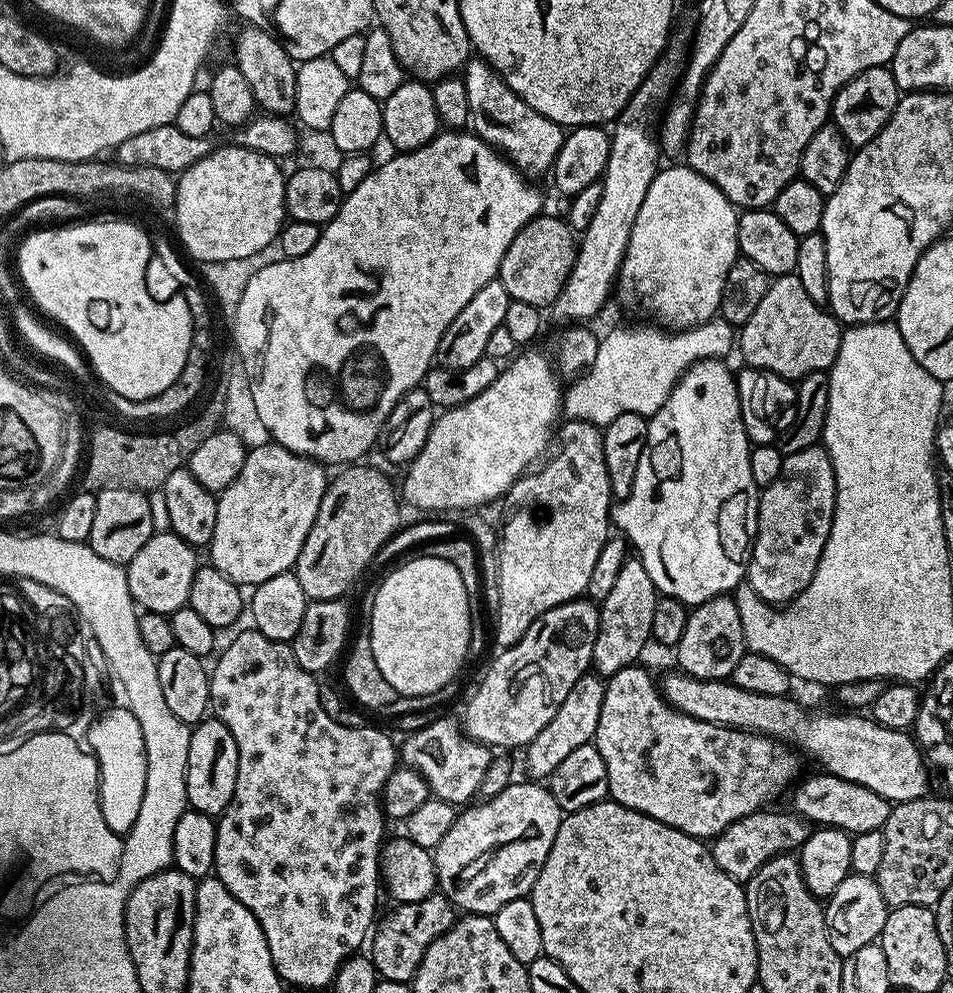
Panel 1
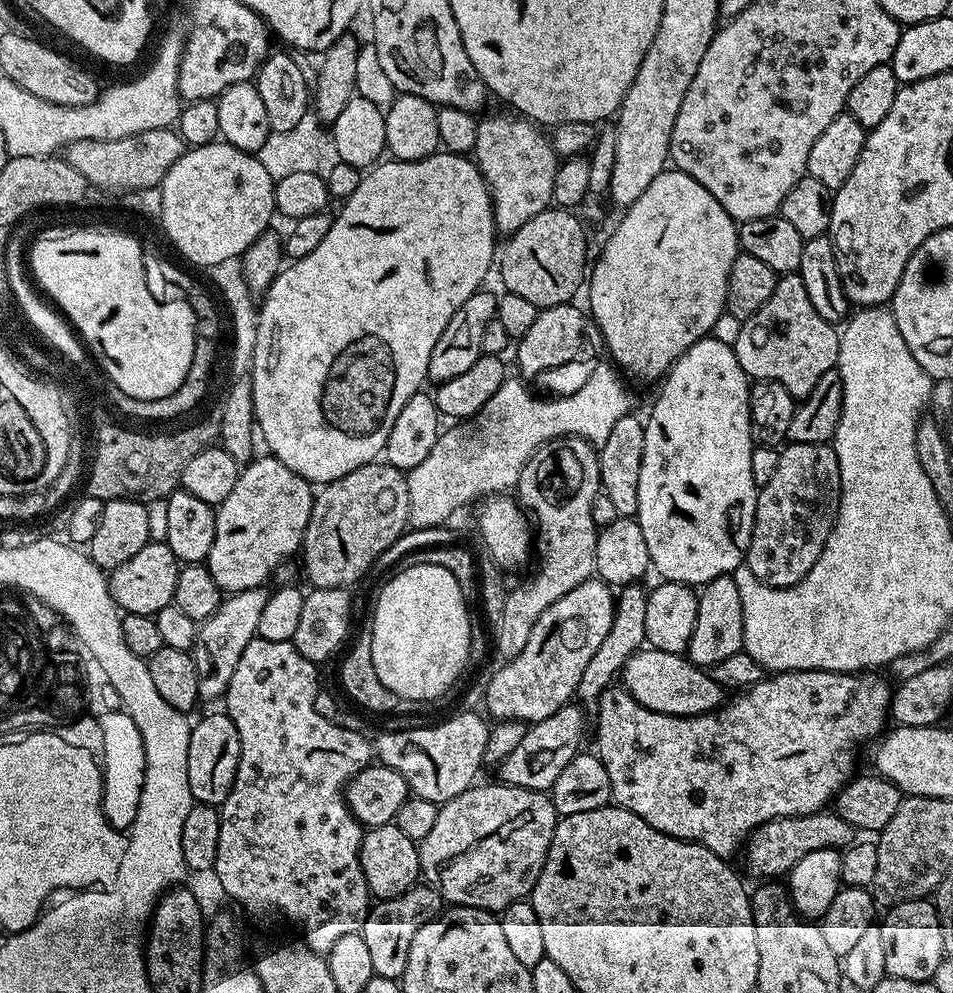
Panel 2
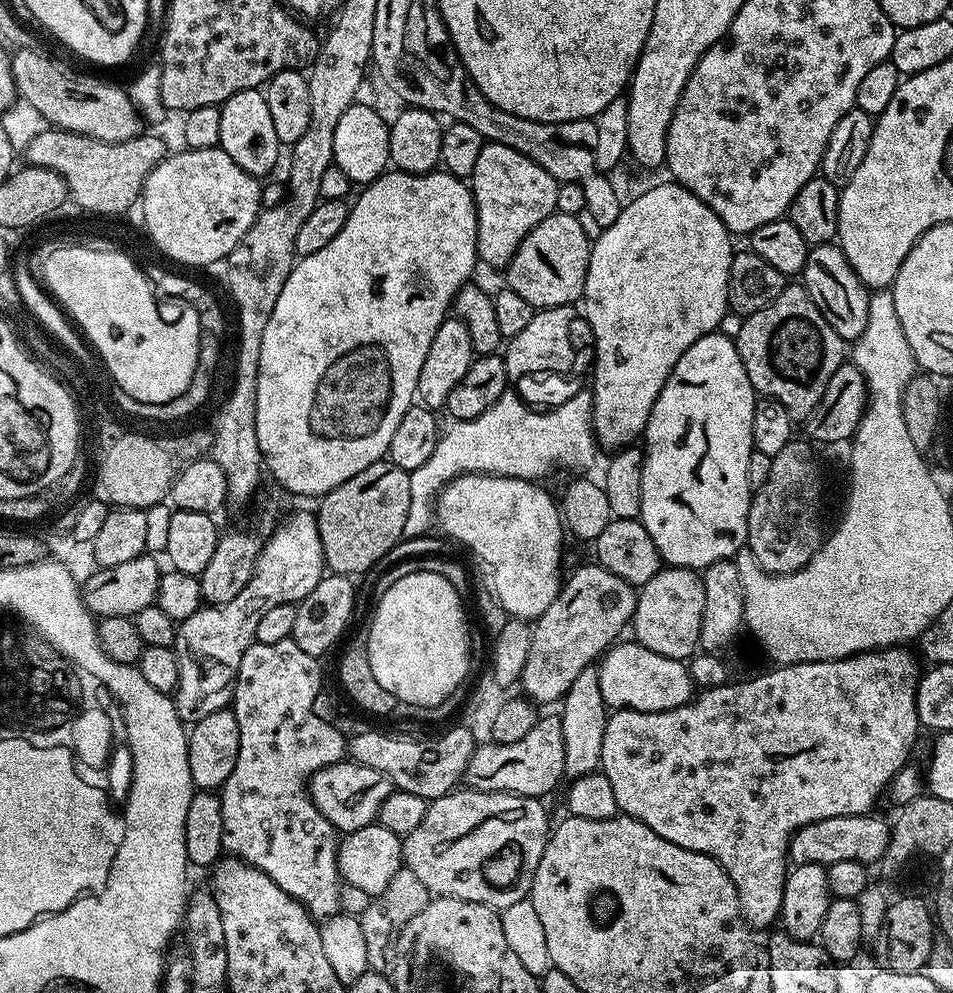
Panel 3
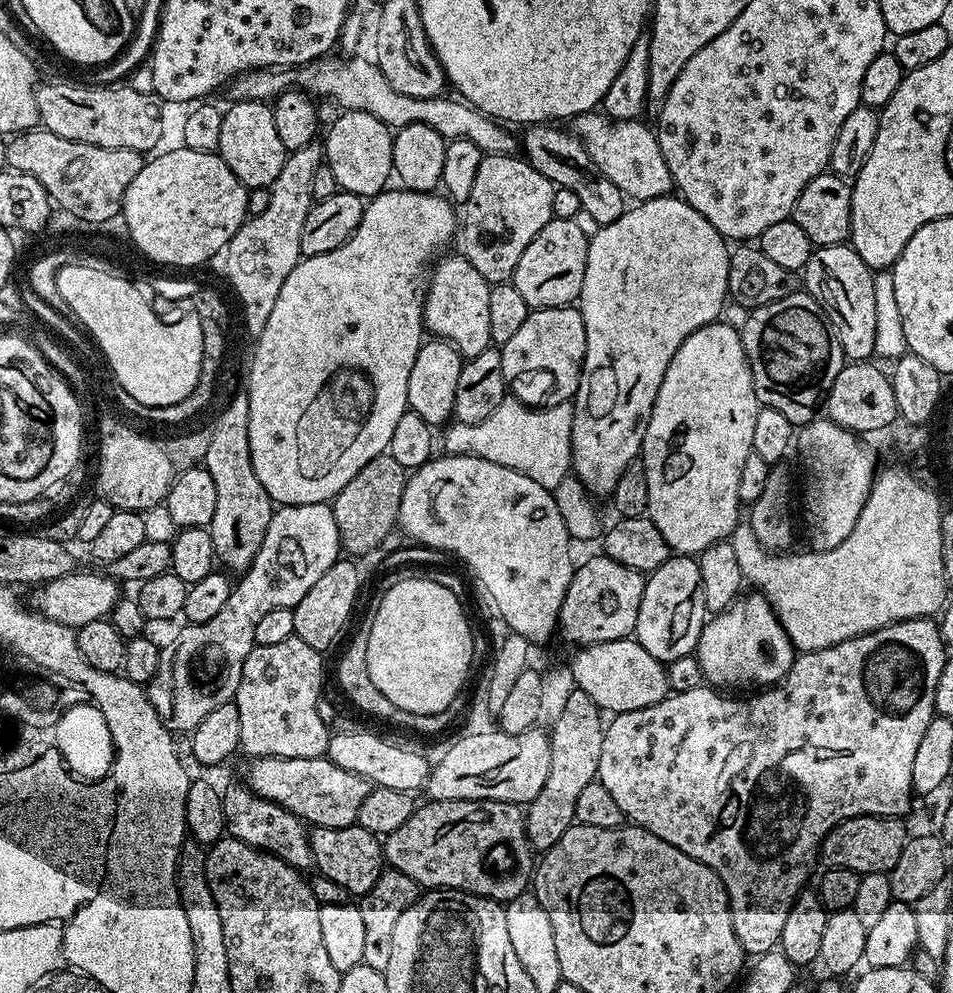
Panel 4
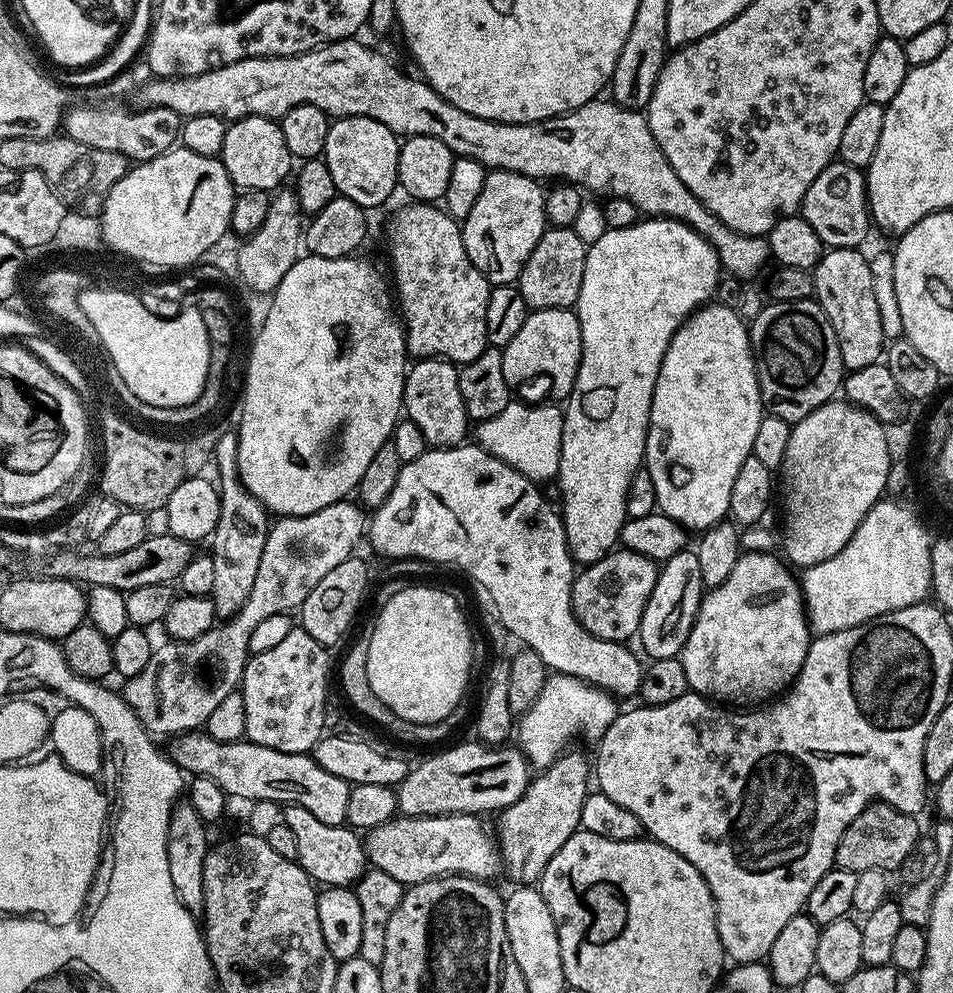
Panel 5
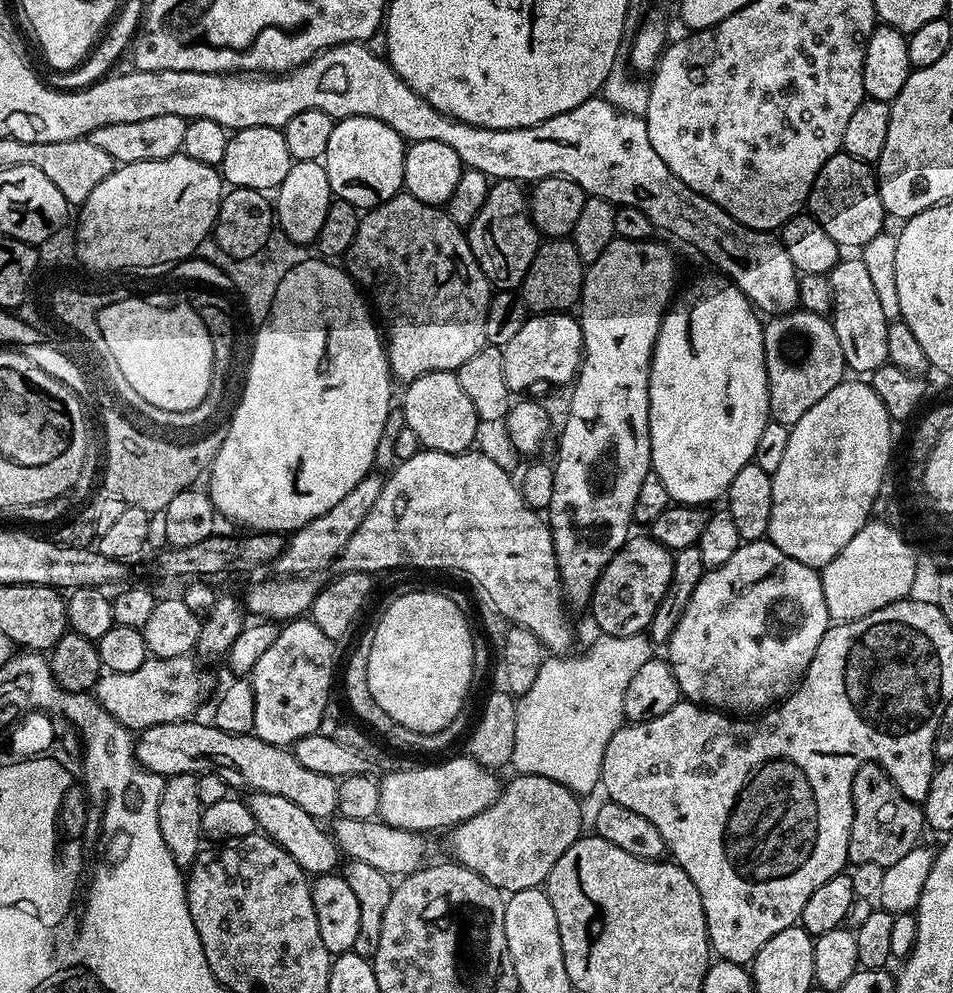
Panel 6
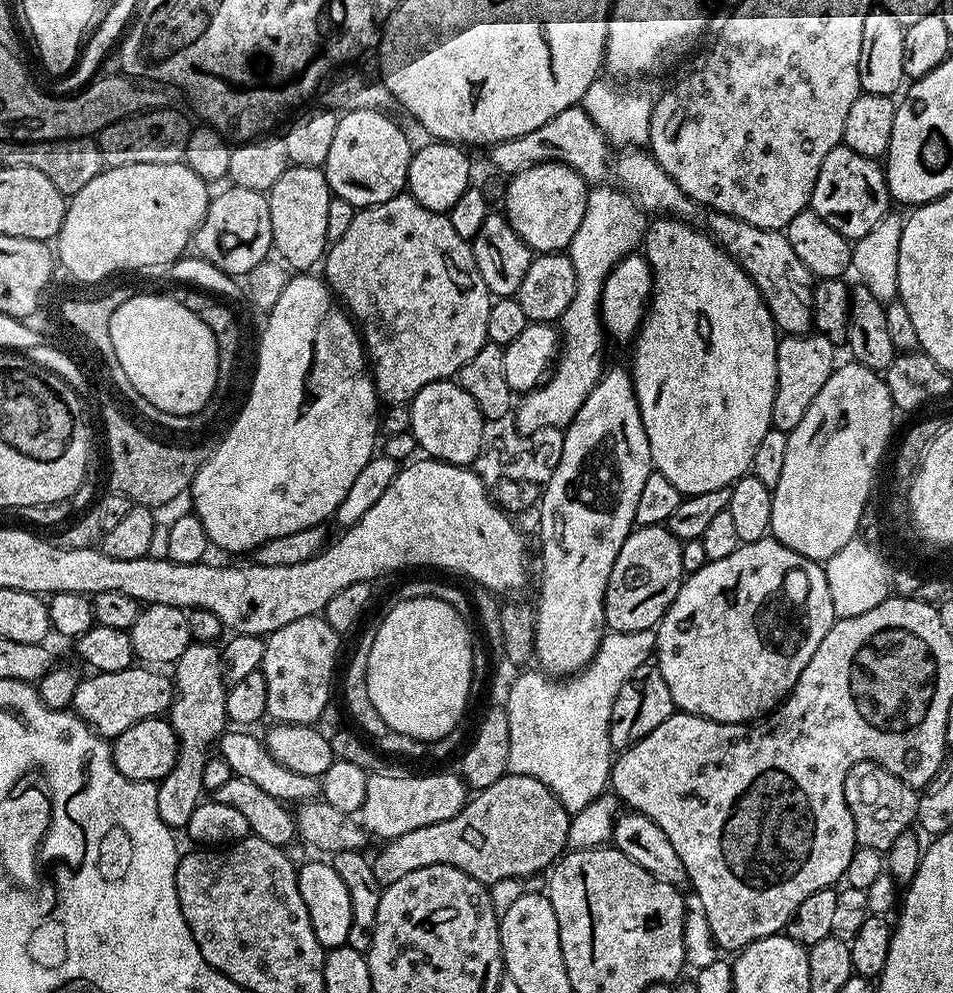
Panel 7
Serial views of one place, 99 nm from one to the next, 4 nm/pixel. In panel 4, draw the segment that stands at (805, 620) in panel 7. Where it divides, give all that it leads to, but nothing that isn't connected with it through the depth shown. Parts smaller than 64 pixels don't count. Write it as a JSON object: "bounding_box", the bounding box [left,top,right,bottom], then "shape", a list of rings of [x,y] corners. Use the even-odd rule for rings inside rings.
{"bounding_box":[696,590,798,690],"shape":[[[755,590],[749,593],[737,596],[726,610],[715,613],[696,643],[698,666],[702,666],[705,681],[717,690],[763,690],[778,684],[798,655],[767,598]]]}

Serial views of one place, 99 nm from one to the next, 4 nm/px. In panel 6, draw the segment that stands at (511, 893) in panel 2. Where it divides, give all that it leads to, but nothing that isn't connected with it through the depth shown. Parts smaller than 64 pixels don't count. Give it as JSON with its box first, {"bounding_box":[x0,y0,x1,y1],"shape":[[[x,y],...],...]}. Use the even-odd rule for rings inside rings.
{"bounding_box":[330,815,429,878],"shape":[[[337,815],[331,821],[330,831],[337,848],[348,860],[366,862],[389,878],[403,878],[429,863],[428,840],[423,832],[407,832],[385,824],[383,820],[363,820]],[[333,823],[333,824],[332,824]]]}

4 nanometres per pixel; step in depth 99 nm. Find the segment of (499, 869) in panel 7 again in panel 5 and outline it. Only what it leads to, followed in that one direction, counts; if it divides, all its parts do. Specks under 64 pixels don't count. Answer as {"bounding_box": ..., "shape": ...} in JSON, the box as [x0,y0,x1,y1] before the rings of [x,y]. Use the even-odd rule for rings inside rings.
{"bounding_box":[499,750,590,886],"shape":[[[568,750],[528,781],[518,802],[499,813],[500,858],[503,871],[520,886],[532,886],[546,870],[550,858],[562,850],[566,838],[580,828],[582,802],[590,791],[590,760],[580,752]],[[589,784],[589,785],[588,785]]]}

